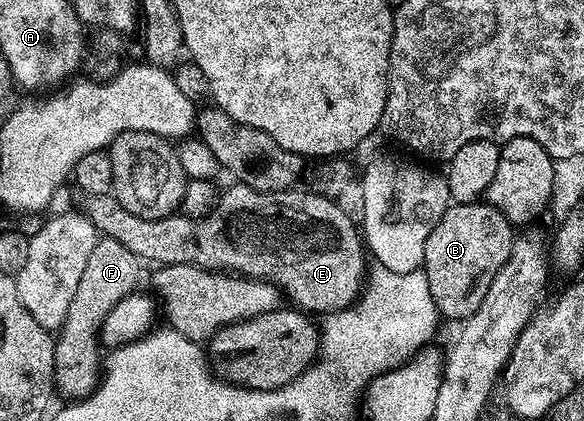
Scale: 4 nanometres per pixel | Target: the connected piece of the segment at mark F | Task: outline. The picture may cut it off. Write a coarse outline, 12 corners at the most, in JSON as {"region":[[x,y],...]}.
{"region":[[102,236],[54,342],[54,382],[100,382],[102,321],[134,294],[141,261]]}

